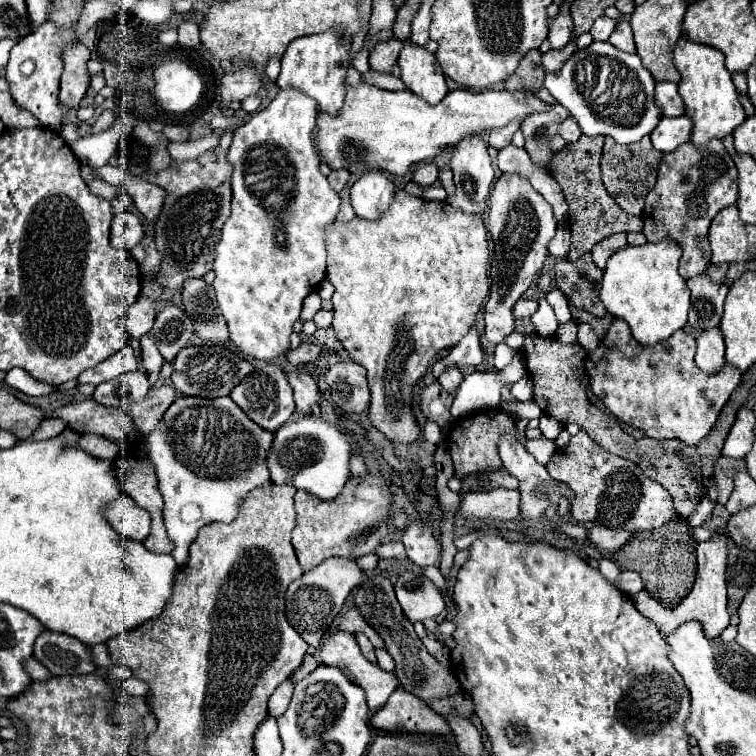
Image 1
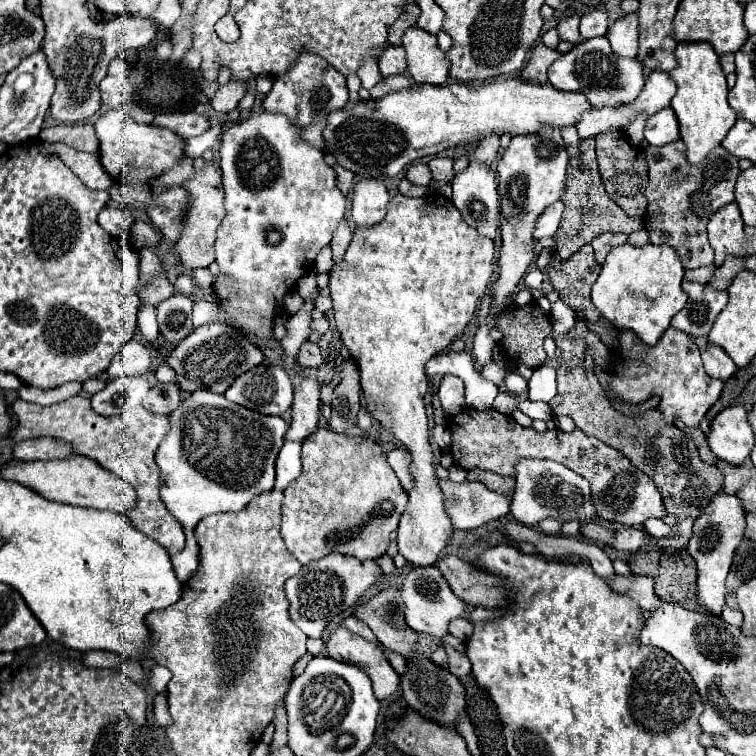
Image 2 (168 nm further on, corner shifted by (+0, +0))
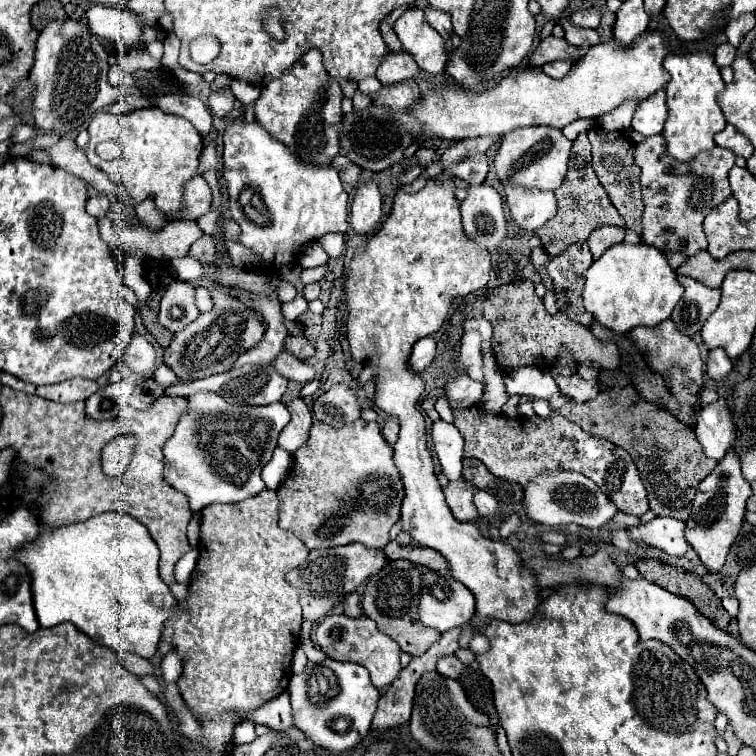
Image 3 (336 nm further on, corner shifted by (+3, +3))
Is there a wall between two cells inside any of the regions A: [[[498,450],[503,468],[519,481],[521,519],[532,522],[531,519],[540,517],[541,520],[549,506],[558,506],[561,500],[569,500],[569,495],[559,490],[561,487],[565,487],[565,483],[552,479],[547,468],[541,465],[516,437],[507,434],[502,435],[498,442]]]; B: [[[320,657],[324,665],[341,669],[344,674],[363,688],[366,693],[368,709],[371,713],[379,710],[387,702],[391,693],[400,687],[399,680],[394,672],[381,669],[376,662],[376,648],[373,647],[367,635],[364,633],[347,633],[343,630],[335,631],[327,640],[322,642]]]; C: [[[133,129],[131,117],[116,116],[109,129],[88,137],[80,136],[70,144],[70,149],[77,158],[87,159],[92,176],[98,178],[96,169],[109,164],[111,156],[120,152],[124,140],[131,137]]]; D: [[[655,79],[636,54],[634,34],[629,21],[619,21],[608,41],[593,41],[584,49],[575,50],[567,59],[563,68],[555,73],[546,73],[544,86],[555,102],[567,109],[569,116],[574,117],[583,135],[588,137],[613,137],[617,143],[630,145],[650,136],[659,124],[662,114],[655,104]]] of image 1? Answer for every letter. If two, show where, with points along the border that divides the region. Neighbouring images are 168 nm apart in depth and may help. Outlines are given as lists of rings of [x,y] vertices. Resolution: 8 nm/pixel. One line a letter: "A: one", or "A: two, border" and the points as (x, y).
A: one
B: two, border (355, 634), (354, 636), (362, 654), (375, 662)
C: one
D: two, border (607, 42), (625, 52), (635, 53)

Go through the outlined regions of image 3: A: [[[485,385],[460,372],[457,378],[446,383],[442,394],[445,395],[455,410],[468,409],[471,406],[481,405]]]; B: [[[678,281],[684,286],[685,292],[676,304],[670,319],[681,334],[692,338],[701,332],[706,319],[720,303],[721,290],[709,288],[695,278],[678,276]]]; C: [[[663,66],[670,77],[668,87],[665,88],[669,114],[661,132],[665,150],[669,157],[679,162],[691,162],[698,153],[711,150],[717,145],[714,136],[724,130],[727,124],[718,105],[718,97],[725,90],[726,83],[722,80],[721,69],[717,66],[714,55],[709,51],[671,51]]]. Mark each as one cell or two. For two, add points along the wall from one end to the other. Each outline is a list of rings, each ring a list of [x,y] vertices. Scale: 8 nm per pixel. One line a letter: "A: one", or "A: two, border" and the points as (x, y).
A: one
B: one
C: one

